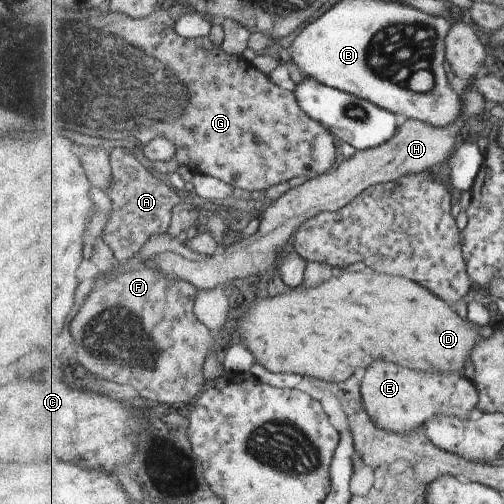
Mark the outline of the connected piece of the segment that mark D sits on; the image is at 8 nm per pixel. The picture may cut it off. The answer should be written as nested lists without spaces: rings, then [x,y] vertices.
[[[360,267],[354,269],[345,270],[340,276],[333,276],[331,280],[319,284],[317,288],[305,288],[305,290],[293,290],[288,289],[289,292],[283,294],[277,294],[277,296],[268,295],[265,300],[263,297],[256,297],[247,303],[245,307],[247,312],[245,316],[241,318],[239,322],[239,341],[245,342],[247,348],[253,352],[257,363],[261,364],[265,369],[271,372],[290,372],[297,373],[303,376],[311,376],[319,380],[325,380],[325,382],[343,382],[347,378],[353,376],[353,372],[357,368],[367,368],[371,366],[373,358],[383,358],[383,360],[389,360],[389,362],[397,362],[397,364],[403,364],[405,368],[411,368],[411,370],[421,370],[421,372],[460,372],[463,373],[465,360],[471,360],[471,354],[475,350],[475,344],[479,346],[479,342],[483,340],[483,337],[487,334],[486,328],[482,328],[479,324],[473,324],[471,320],[463,320],[452,305],[445,302],[442,298],[439,298],[436,294],[433,294],[428,288],[417,284],[408,278],[402,276],[391,276],[390,274],[383,274],[375,272],[369,267]]]

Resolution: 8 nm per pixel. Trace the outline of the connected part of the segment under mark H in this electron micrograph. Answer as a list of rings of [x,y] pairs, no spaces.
[[[468,81],[468,85],[461,92],[463,98],[463,114],[457,118],[455,124],[437,128],[433,124],[421,120],[407,119],[399,126],[397,134],[387,140],[385,144],[375,148],[356,151],[349,159],[345,159],[333,172],[305,180],[303,184],[288,189],[278,199],[264,206],[259,218],[259,227],[255,234],[245,237],[224,251],[217,251],[211,257],[200,260],[183,258],[181,254],[167,251],[153,255],[145,260],[147,266],[155,266],[171,280],[185,280],[193,284],[197,290],[213,290],[220,284],[233,281],[235,278],[257,278],[273,267],[277,267],[282,253],[289,248],[299,228],[310,218],[315,218],[323,212],[335,212],[347,206],[357,198],[366,188],[393,180],[401,176],[419,174],[423,170],[430,170],[445,162],[453,148],[457,146],[459,134],[465,131],[465,124],[479,116],[485,110],[485,96],[479,94]]]

